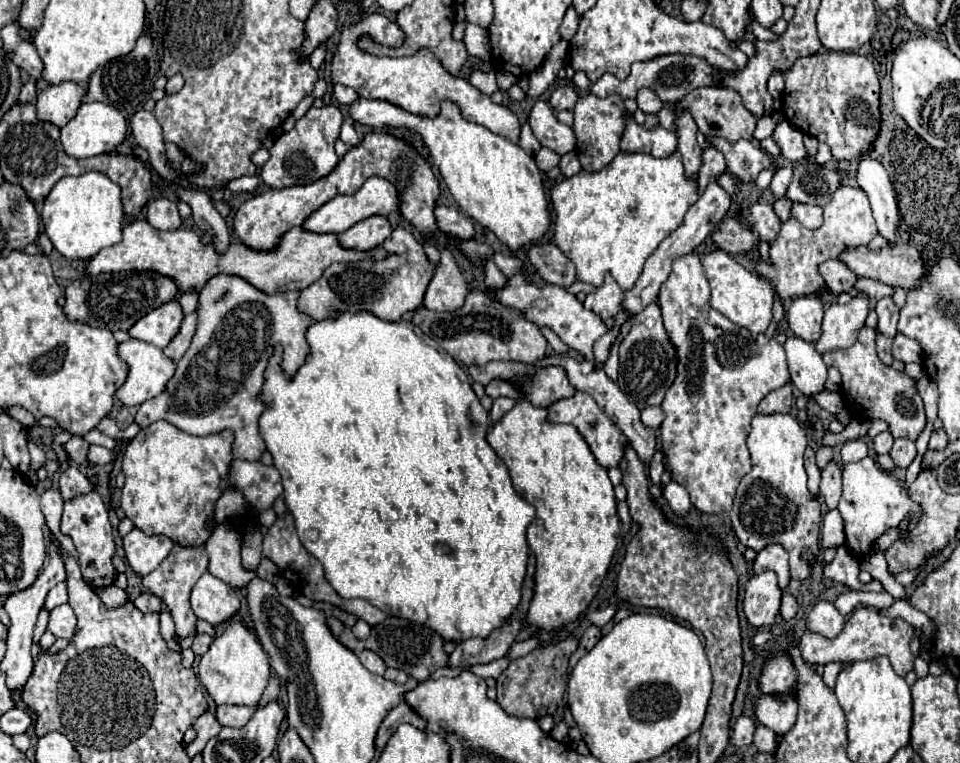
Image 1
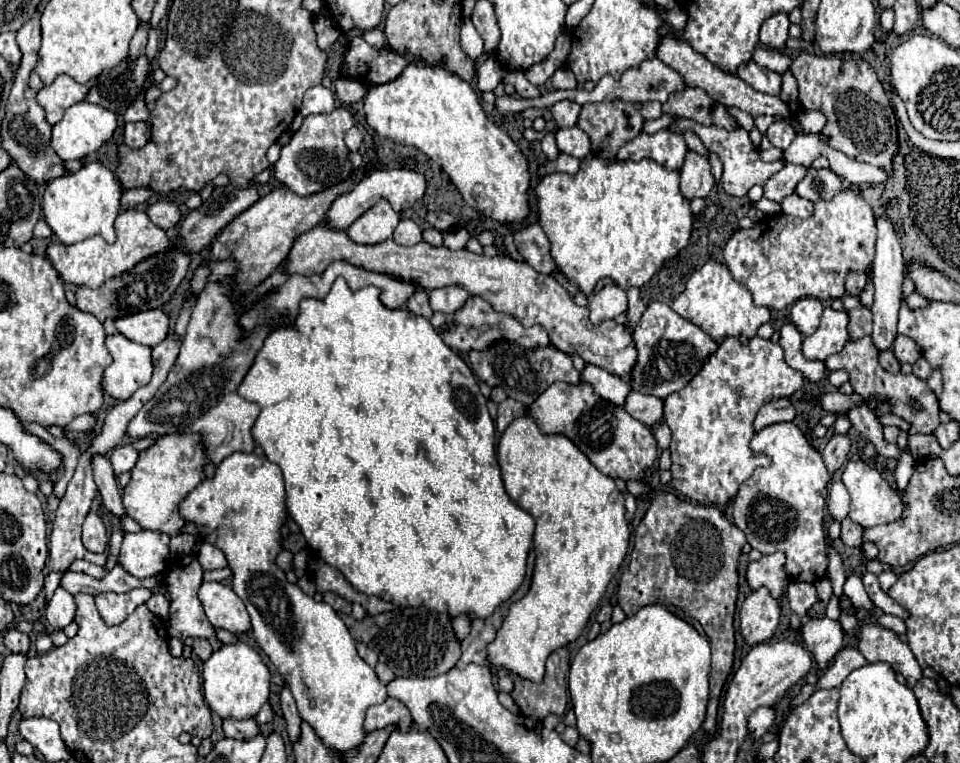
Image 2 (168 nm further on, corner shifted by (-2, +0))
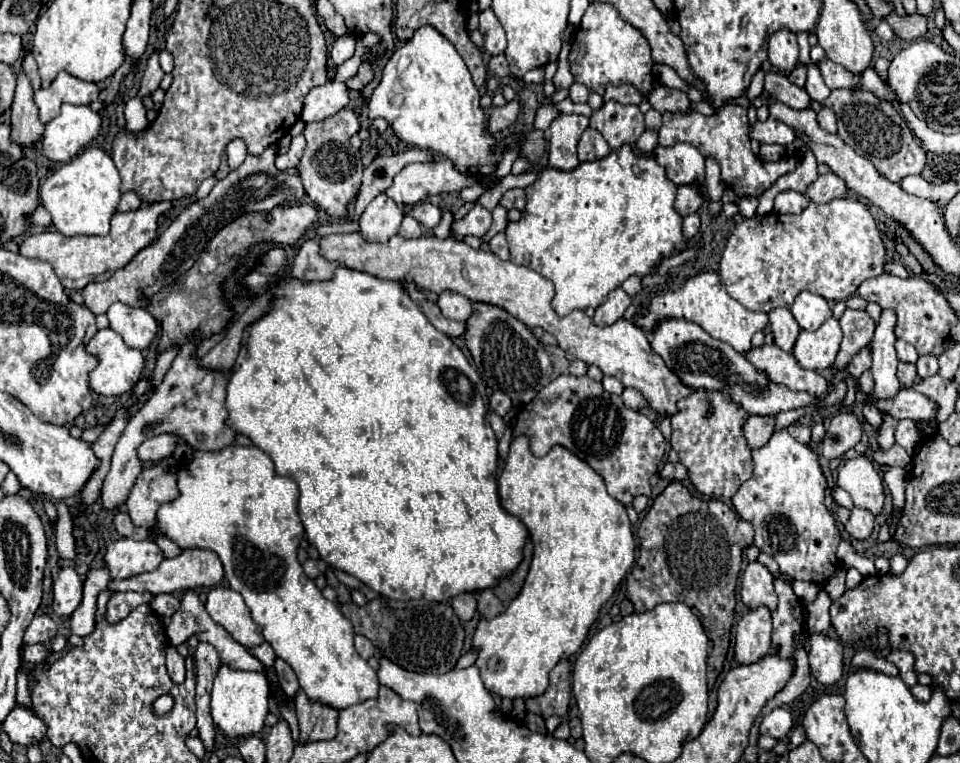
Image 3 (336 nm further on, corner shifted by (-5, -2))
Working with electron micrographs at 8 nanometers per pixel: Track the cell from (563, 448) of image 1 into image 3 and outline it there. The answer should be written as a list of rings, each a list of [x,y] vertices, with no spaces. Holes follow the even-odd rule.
[[[526,435],[514,437],[512,443],[510,443],[510,453],[508,453],[508,457],[506,457],[502,475],[498,477],[498,493],[500,493],[502,507],[504,507],[510,515],[516,515],[518,519],[522,519],[524,525],[528,527],[530,539],[532,539],[532,543],[534,543],[534,557],[532,557],[532,565],[530,565],[528,577],[526,577],[524,587],[522,587],[522,591],[518,593],[518,597],[508,605],[508,609],[506,609],[502,615],[494,617],[490,623],[484,621],[484,619],[478,623],[476,633],[474,633],[474,639],[472,639],[472,645],[480,649],[478,659],[476,659],[476,667],[480,669],[480,675],[482,675],[484,685],[486,685],[490,691],[498,693],[500,697],[508,697],[508,699],[522,697],[522,699],[526,699],[526,697],[542,695],[542,691],[546,691],[546,687],[548,687],[548,673],[550,673],[550,669],[552,669],[558,661],[568,659],[570,655],[574,655],[574,653],[582,647],[582,643],[586,641],[586,635],[588,635],[588,631],[590,631],[590,625],[596,621],[600,607],[614,595],[618,583],[622,581],[622,577],[628,573],[628,569],[630,569],[632,563],[634,563],[634,537],[632,537],[632,525],[630,525],[628,515],[626,515],[626,507],[606,491],[604,479],[602,479],[586,461],[582,461],[580,457],[576,457],[572,451],[568,451],[568,449],[562,447],[562,445],[554,445],[544,457],[534,457],[532,451],[530,451],[530,439],[528,439]]]

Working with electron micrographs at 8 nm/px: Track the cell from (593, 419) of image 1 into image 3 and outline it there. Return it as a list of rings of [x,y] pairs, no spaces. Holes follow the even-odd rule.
[[[560,375],[548,383],[518,413],[514,435],[528,435],[530,449],[538,457],[554,445],[570,449],[604,477],[608,493],[626,507],[636,495],[650,495],[650,477],[658,471],[658,463],[666,453],[666,441],[652,419],[624,407],[620,395],[606,393],[598,381],[586,375]]]

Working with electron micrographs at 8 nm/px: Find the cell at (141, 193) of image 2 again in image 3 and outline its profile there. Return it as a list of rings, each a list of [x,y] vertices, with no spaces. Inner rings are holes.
[[[128,191],[128,193],[124,193],[122,195],[122,199],[120,199],[120,205],[118,205],[118,211],[134,211],[134,209],[138,209],[142,205],[142,199],[138,197],[138,193],[134,193],[134,191]]]

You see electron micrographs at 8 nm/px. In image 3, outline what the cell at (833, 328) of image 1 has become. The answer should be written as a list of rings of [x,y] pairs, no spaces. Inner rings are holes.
[[[830,317],[816,331],[800,331],[792,355],[804,369],[822,371],[834,363],[840,351],[840,343],[842,343],[840,323],[838,319]]]

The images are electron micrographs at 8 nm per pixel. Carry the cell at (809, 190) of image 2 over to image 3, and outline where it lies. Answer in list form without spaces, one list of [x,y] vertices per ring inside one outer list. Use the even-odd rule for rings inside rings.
[[[832,171],[826,173],[826,175],[820,175],[808,189],[806,189],[806,195],[810,201],[814,203],[828,203],[832,199],[838,199],[838,197],[844,197],[846,193],[846,183],[834,175]]]

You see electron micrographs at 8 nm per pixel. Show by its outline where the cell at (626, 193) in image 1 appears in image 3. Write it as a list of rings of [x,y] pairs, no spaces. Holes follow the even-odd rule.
[[[630,145],[612,151],[604,159],[580,163],[566,173],[546,167],[540,171],[540,177],[526,187],[526,209],[522,219],[506,227],[510,261],[538,271],[556,285],[552,307],[558,315],[568,315],[574,309],[598,307],[624,279],[632,275],[650,275],[664,259],[686,249],[682,215],[674,209],[674,199],[676,185],[666,177],[666,169],[652,157],[634,155]]]

